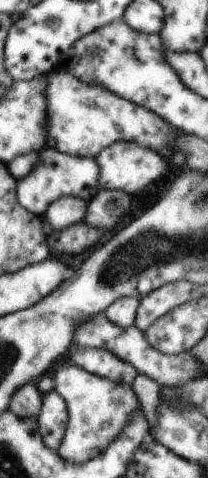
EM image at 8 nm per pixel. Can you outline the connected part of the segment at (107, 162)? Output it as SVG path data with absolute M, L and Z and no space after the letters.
M115 142L99 152L96 157L99 164L98 191L113 190L129 194L141 193L151 183L163 179L169 173L167 161L156 151L141 147L133 142Z

